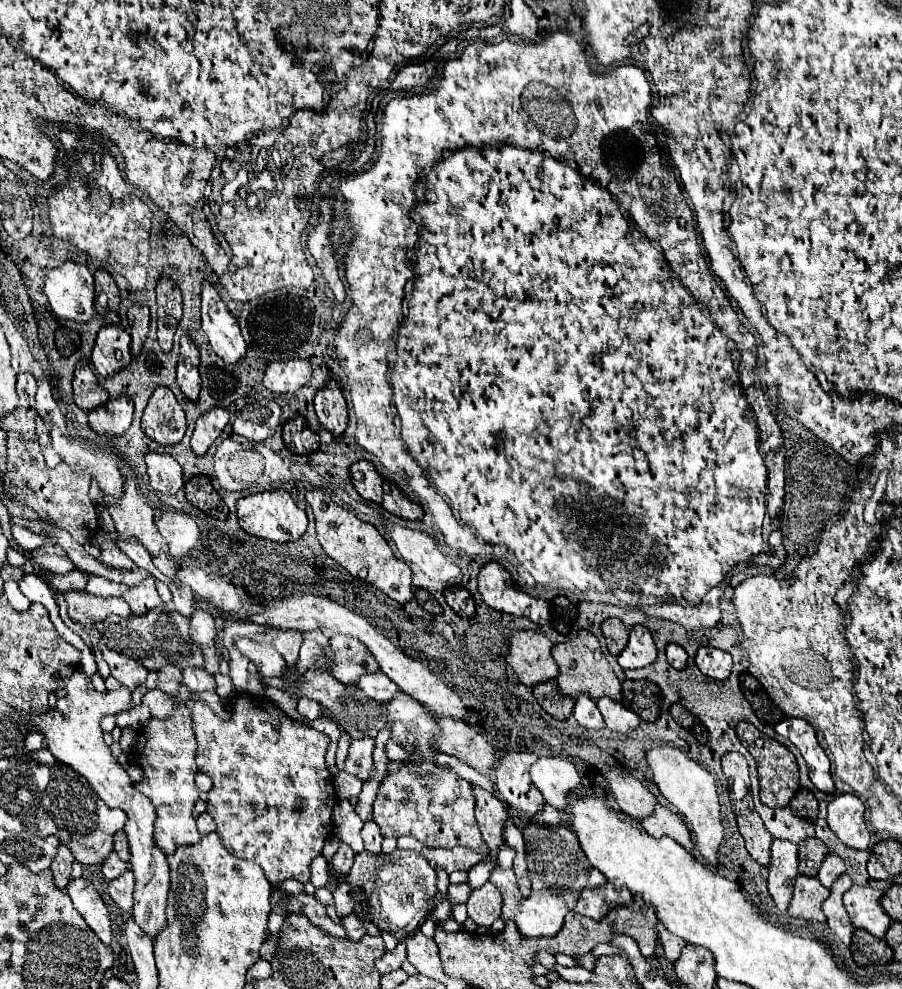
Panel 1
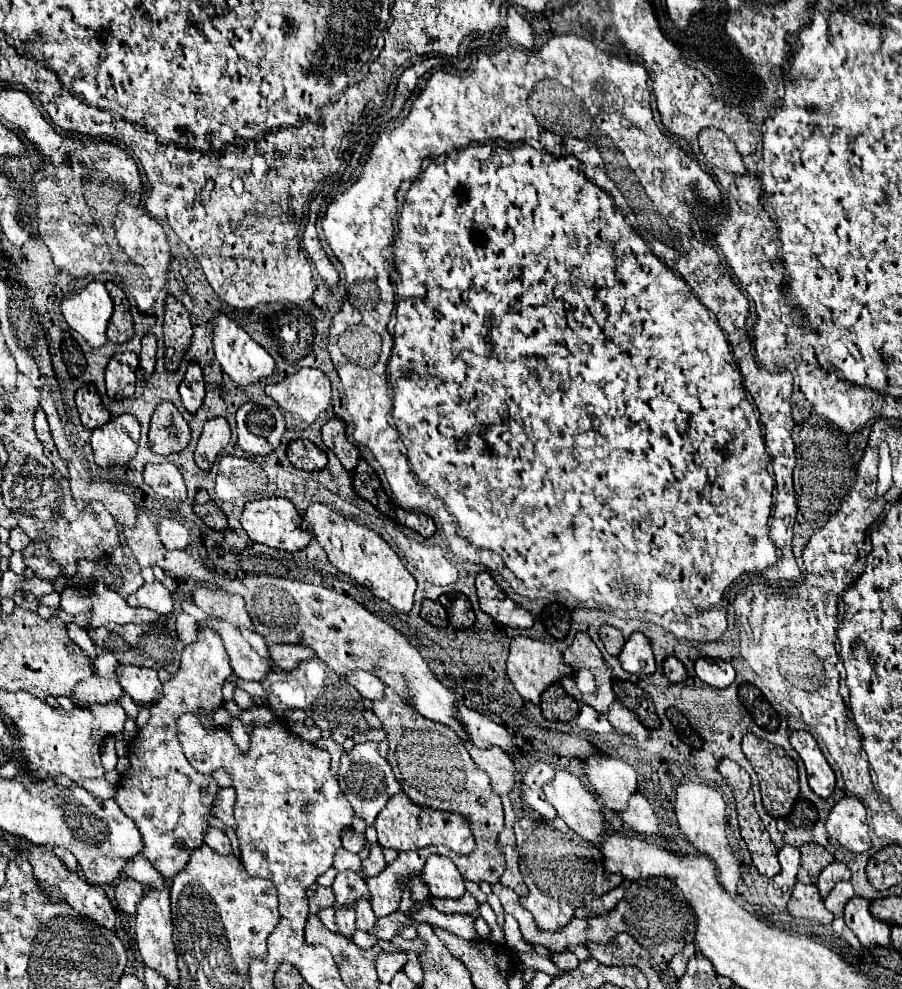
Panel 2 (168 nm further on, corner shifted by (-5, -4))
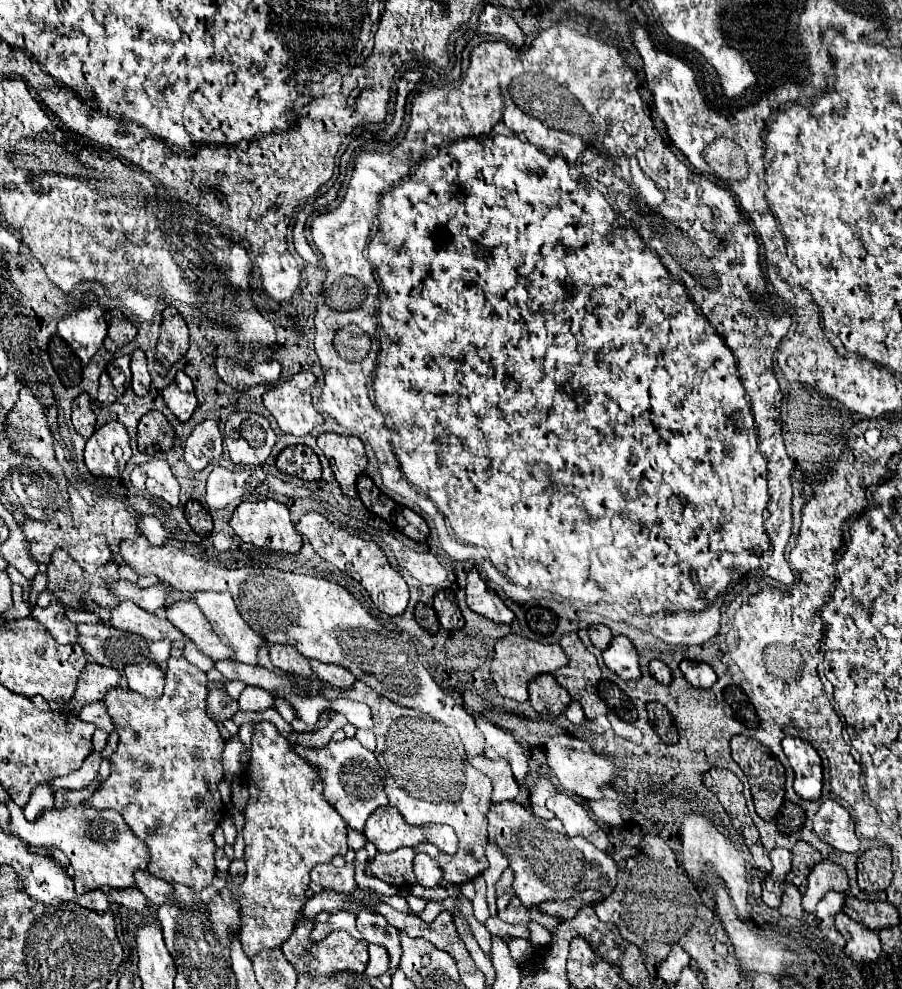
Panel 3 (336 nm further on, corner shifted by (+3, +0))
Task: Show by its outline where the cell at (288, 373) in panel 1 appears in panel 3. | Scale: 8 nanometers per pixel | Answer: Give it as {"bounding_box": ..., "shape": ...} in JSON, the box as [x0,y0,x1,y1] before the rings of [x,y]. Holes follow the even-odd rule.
{"bounding_box":[264,371,324,435],"shape":[[[300,371],[292,379],[268,387],[264,407],[274,415],[282,433],[308,435],[324,423],[324,417],[312,405],[310,387],[316,381],[312,371]]]}

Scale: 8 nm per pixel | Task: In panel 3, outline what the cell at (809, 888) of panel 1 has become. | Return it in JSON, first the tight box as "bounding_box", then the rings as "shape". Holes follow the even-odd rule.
{"bounding_box":[780,885,818,925],"shape":[[[786,885],[784,889],[784,895],[782,895],[782,905],[780,905],[780,913],[784,917],[794,917],[794,919],[800,919],[800,921],[808,921],[810,925],[818,925],[818,917],[812,915],[812,913],[806,913],[800,905],[800,891],[794,887],[794,885]]]}

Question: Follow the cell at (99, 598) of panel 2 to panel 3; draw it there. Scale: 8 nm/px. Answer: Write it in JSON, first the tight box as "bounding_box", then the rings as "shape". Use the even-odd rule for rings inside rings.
{"bounding_box":[110,601,186,641],"shape":[[[124,601],[116,609],[112,609],[110,625],[116,629],[124,629],[124,631],[142,635],[146,641],[186,639],[184,633],[180,629],[176,629],[168,619],[160,619],[154,613],[142,611],[132,601]]]}

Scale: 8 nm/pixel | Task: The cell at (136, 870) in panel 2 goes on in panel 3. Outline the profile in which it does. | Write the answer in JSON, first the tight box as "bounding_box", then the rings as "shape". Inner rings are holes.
{"bounding_box":[136,871,176,905],"shape":[[[136,871],[136,887],[156,905],[164,905],[168,901],[176,903],[176,897],[172,893],[172,885],[164,883],[160,879],[156,879],[154,875],[150,875],[148,871]]]}

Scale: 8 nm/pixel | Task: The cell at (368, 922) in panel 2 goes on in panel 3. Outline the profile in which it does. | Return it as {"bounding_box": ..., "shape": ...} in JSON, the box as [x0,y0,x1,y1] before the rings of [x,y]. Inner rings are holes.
{"bounding_box":[356,909,402,973],"shape":[[[364,909],[356,917],[356,925],[368,943],[386,947],[386,951],[390,955],[390,973],[396,971],[398,963],[400,963],[400,955],[402,955],[400,933],[394,927],[390,927],[382,915],[374,915]]]}

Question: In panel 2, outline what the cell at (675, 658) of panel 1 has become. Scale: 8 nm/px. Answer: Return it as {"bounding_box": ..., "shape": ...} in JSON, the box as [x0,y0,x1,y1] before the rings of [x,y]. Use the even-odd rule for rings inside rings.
{"bounding_box":[664,657,686,681],"shape":[[[676,657],[664,659],[664,673],[668,675],[670,681],[684,681],[686,679],[686,667]]]}

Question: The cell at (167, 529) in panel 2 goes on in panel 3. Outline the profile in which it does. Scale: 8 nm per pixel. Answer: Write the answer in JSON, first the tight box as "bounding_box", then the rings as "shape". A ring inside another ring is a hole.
{"bounding_box":[138,515,166,545],"shape":[[[152,515],[140,517],[138,527],[140,527],[140,533],[142,533],[148,541],[152,541],[154,545],[162,545],[162,543],[166,541],[166,529],[164,529],[164,525],[162,525],[156,517],[152,517]]]}

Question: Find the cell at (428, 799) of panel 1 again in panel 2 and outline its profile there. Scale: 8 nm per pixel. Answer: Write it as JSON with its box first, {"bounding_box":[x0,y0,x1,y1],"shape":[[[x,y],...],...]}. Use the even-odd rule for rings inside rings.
{"bounding_box":[374,791,476,855],"shape":[[[398,791],[388,799],[386,807],[382,813],[376,817],[374,827],[378,831],[378,843],[382,847],[392,847],[398,851],[412,851],[412,849],[422,849],[428,845],[446,845],[454,853],[468,855],[476,849],[476,839],[472,835],[472,823],[468,823],[468,817],[454,811],[436,811],[430,807],[420,807],[418,803],[412,803],[408,795]]]}

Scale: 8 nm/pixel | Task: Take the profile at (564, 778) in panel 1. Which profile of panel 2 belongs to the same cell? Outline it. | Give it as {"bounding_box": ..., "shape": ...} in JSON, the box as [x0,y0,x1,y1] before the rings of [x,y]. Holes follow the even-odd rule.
{"bounding_box":[544,771,604,845],"shape":[[[558,771],[554,779],[544,785],[544,795],[570,829],[574,829],[586,841],[600,845],[604,833],[600,805],[576,775]]]}

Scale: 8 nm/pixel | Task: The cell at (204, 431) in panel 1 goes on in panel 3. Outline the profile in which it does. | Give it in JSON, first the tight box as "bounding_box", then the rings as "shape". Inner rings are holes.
{"bounding_box":[184,421,222,471],"shape":[[[202,421],[186,439],[184,461],[190,469],[202,471],[214,457],[222,455],[222,437],[216,421]]]}

